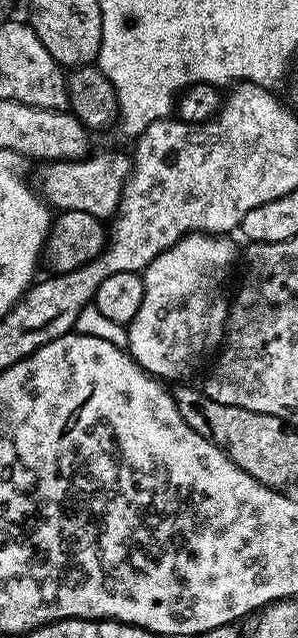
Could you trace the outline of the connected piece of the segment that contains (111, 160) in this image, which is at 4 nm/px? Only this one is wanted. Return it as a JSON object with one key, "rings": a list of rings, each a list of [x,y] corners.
{"rings":[[[96,152],[80,160],[56,160],[39,167],[42,169],[38,172],[36,188],[51,209],[58,212],[84,210],[99,218],[110,218],[117,213],[122,191],[130,176],[131,157],[122,152]]]}

